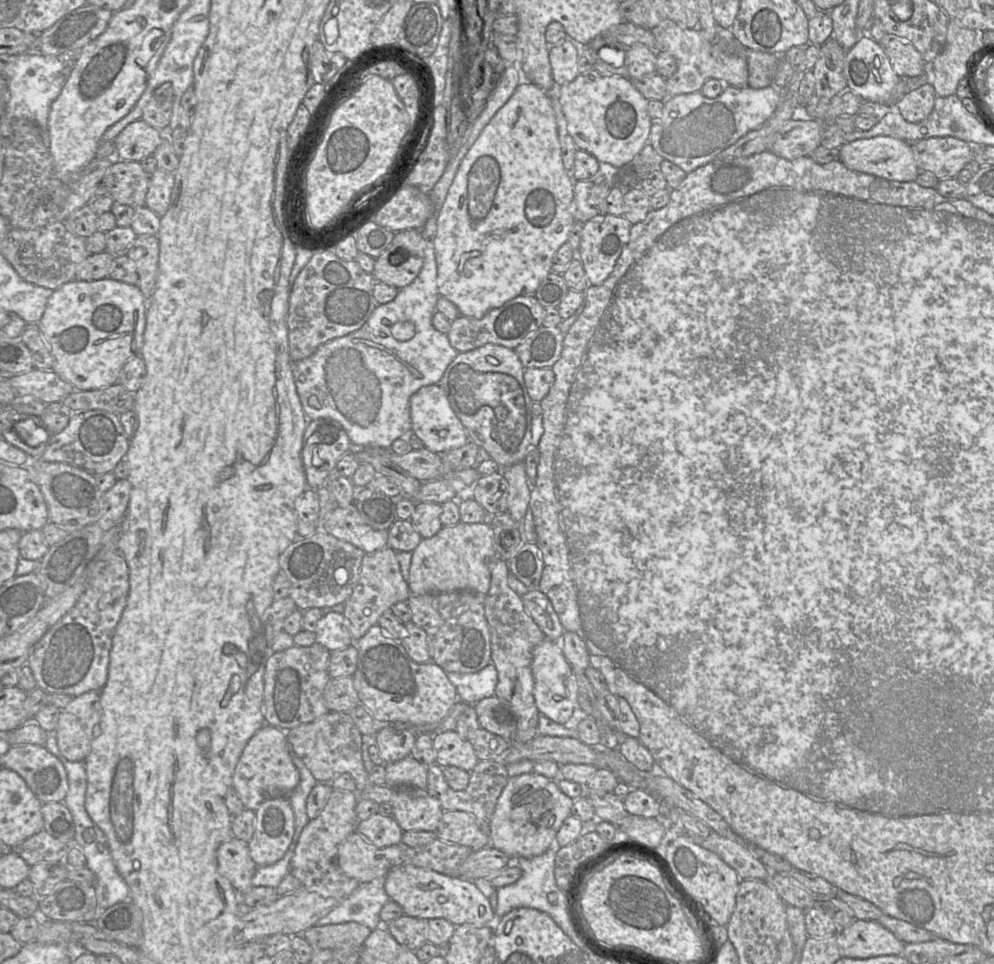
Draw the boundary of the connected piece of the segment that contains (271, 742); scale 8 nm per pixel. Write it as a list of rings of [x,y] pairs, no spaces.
[[[269,724],[263,725],[248,741],[233,774],[233,788],[245,809],[254,811],[268,799],[289,798],[298,785],[300,775],[295,767],[287,733]]]

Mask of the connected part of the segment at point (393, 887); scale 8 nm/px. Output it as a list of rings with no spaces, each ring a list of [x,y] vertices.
[[[401,865],[385,876],[385,892],[396,902],[405,915],[419,919],[443,918],[454,926],[470,924],[486,926],[493,922],[494,911],[489,898],[475,885],[474,881],[450,877],[431,869],[413,865]]]

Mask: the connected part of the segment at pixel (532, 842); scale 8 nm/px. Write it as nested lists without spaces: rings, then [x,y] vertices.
[[[535,772],[510,777],[502,790],[488,828],[490,845],[511,858],[532,858],[555,847],[556,834],[564,820],[571,815],[574,800],[565,795],[555,780]]]

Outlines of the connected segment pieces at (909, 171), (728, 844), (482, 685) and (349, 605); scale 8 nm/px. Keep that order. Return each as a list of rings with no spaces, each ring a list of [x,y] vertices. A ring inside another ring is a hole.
[[[876,136],[845,143],[839,148],[839,151],[839,160],[847,168],[887,180],[913,182],[920,171],[916,164],[911,144],[889,136]]]
[[[711,832],[707,837],[691,837],[702,847],[716,853],[733,868],[740,880],[767,881],[770,870],[750,851],[750,844],[737,842]]]
[[[492,662],[478,672],[447,672],[447,677],[456,688],[458,700],[469,705],[495,695],[498,672]]]
[[[387,546],[363,556],[358,584],[344,603],[343,611],[343,615],[349,621],[353,643],[362,638],[373,625],[378,624],[379,618],[385,611],[398,602],[407,602],[411,595],[395,554],[396,551]]]

